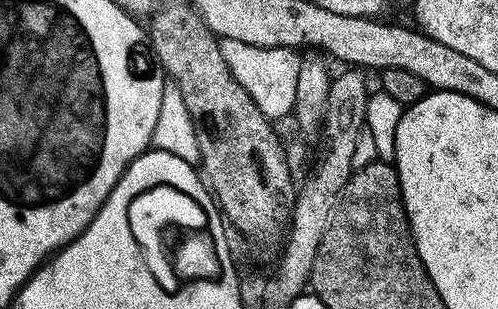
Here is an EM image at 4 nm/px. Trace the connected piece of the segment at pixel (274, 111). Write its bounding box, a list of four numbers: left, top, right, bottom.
[220,38,300,118]

